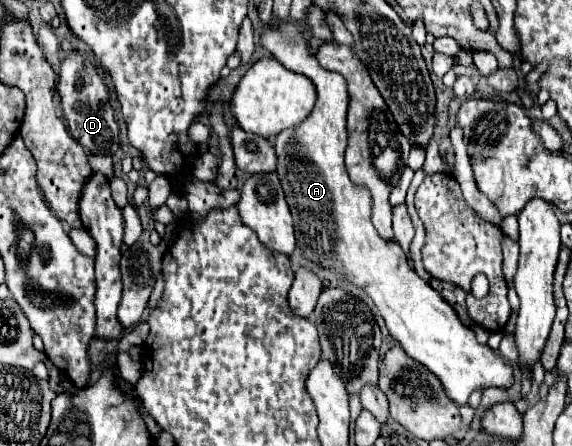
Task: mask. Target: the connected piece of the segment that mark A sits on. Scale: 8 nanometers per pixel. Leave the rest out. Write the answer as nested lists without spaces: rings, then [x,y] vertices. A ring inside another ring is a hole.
[[[276,20],[276,22],[270,22],[268,26],[264,26],[260,32],[260,46],[264,50],[268,50],[288,70],[312,80],[312,84],[316,86],[316,94],[318,94],[316,104],[312,108],[312,114],[306,116],[304,122],[300,122],[298,126],[282,130],[276,136],[276,146],[274,146],[276,154],[278,154],[278,170],[276,172],[278,172],[286,202],[288,202],[292,218],[294,218],[298,248],[302,250],[302,254],[308,260],[322,264],[326,270],[332,270],[336,274],[340,274],[342,278],[346,278],[346,284],[352,290],[362,288],[374,300],[378,312],[382,314],[382,318],[386,322],[390,336],[404,348],[404,352],[412,360],[424,364],[432,374],[436,374],[444,392],[448,392],[450,400],[454,400],[456,404],[466,404],[468,396],[474,390],[484,390],[490,386],[508,390],[514,382],[514,370],[512,370],[510,362],[506,362],[488,344],[480,344],[476,340],[472,328],[464,326],[458,320],[454,308],[450,308],[450,304],[412,270],[412,266],[408,264],[404,250],[400,248],[398,242],[386,244],[378,236],[378,232],[372,224],[370,192],[368,192],[368,188],[354,184],[346,172],[346,166],[344,166],[344,150],[346,150],[346,138],[348,138],[348,132],[346,132],[346,114],[348,114],[346,80],[338,72],[324,70],[318,64],[316,52],[310,50],[312,38],[314,36],[312,36],[312,32],[308,32],[306,20],[298,20],[298,22]]]

